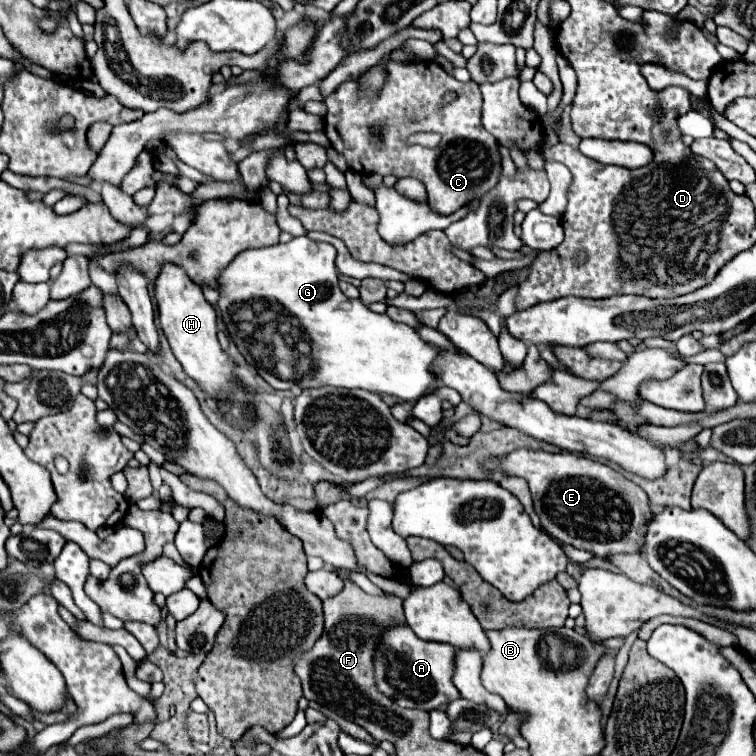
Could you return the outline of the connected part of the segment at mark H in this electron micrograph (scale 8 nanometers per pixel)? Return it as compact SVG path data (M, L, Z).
M166 262L160 268L154 282L154 296L158 304L160 326L170 342L176 360L182 364L186 374L194 378L210 398L224 394L230 388L230 380L240 382L232 372L232 358L220 348L216 338L216 310L206 302L202 288L194 284L180 266Z

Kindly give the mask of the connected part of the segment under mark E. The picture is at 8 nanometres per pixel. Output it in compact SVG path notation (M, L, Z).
M518 448L506 456L488 456L484 470L526 478L542 526L564 544L588 550L600 558L612 556L612 552L640 552L640 540L644 540L644 528L650 520L648 496L610 466L568 452L550 454Z

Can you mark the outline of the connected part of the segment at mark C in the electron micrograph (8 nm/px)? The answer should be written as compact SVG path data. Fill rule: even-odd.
M388 60L384 64L386 72L386 82L378 90L376 96L360 96L360 80L346 80L342 82L334 92L330 92L324 100L328 106L326 114L326 124L324 133L346 160L348 168L354 172L376 172L380 176L394 174L398 178L412 176L418 178L426 186L428 202L430 206L440 212L440 214L452 214L458 208L470 204L480 196L480 192L488 192L490 188L496 186L496 180L502 174L500 166L500 154L496 146L496 138L490 132L484 132L484 126L480 124L480 88L476 82L458 82L450 74L444 72L438 64L432 62L404 62L404 64L394 64ZM446 92L454 92L456 98L448 104L442 102ZM374 126L382 126L382 136L376 140L372 134ZM416 132L438 132L442 136L440 144L436 148L424 148L424 146L408 146L406 140L410 134Z

